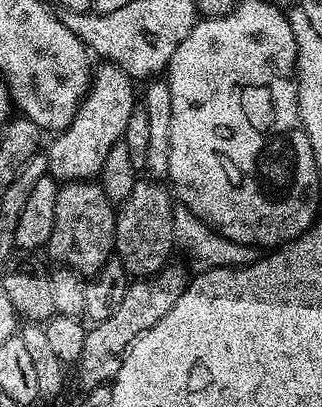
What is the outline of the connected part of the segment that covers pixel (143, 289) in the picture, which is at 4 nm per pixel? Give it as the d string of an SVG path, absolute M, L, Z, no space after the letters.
M175 265L164 266L163 270L152 278L132 281L125 292L125 300L121 300L117 312L113 312L109 320L96 322L88 329L85 336L85 348L81 348L81 356L77 363L79 382L83 385L84 391L114 382L123 363L123 357L127 355L127 349L135 343L135 339L144 330L153 328L153 324L157 324L161 316L167 315L172 310L173 304L177 304L177 300L185 292L189 274Z

